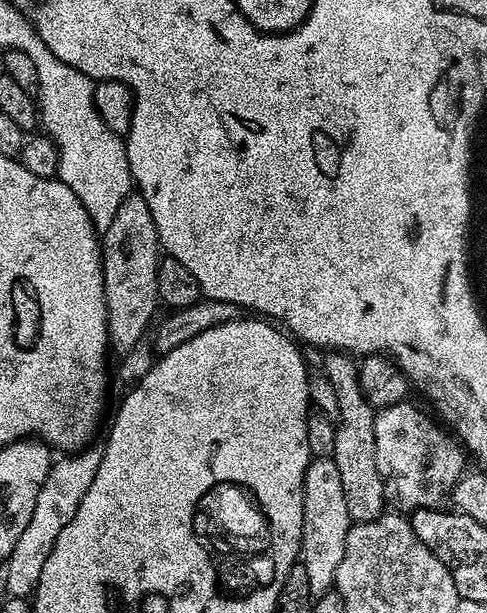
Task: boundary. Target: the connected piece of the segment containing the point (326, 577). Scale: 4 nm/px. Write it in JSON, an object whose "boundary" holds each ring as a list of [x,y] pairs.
{"boundary":[[[317,457],[305,471],[303,484],[303,544],[301,546],[301,563],[309,575],[309,587],[312,594],[318,595],[329,591],[335,583],[337,566],[345,555],[345,535],[349,535],[353,522],[345,507],[345,490],[341,488],[341,474],[337,471],[337,463],[330,457]]]}

